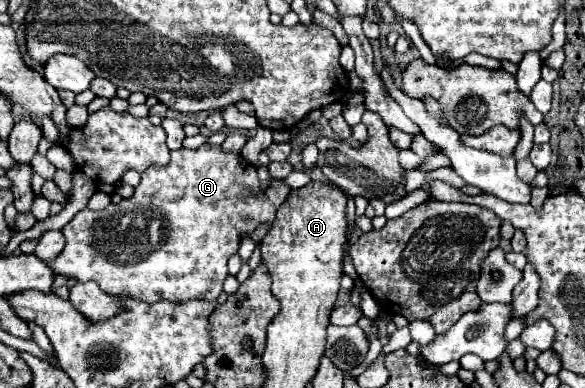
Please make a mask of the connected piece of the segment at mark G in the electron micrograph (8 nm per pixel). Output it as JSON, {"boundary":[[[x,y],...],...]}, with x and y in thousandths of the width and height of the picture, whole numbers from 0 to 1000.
{"boundary":[[[347,371],[344,381],[337,387],[320,387],[320,381],[309,381],[309,387],[296,387],[292,392],[292,418],[289,423],[258,423],[244,448],[241,448],[241,469],[234,474],[231,485],[231,500],[217,515],[207,515],[203,526],[186,526],[179,541],[169,541],[169,546],[159,546],[152,536],[138,541],[111,588],[108,588],[108,603],[115,613],[115,629],[108,639],[108,649],[94,665],[94,675],[84,675],[87,691],[94,691],[97,706],[108,706],[115,716],[132,716],[135,727],[166,727],[169,742],[183,758],[203,758],[203,753],[217,753],[221,763],[231,763],[231,768],[241,768],[244,778],[268,778],[268,773],[326,773],[326,768],[337,768],[337,773],[361,773],[361,778],[371,778],[371,763],[381,753],[381,727],[385,716],[391,711],[388,701],[388,670],[391,660],[405,655],[409,644],[409,624],[415,608],[429,608],[439,582],[446,577],[463,577],[470,567],[470,552],[477,541],[477,531],[491,515],[497,485],[487,464],[470,464],[470,459],[460,459],[456,469],[446,469],[443,454],[439,454],[439,438],[429,418],[422,418],[415,402],[402,402],[402,397],[388,397],[381,392],[378,376],[368,376],[368,371]]]}

